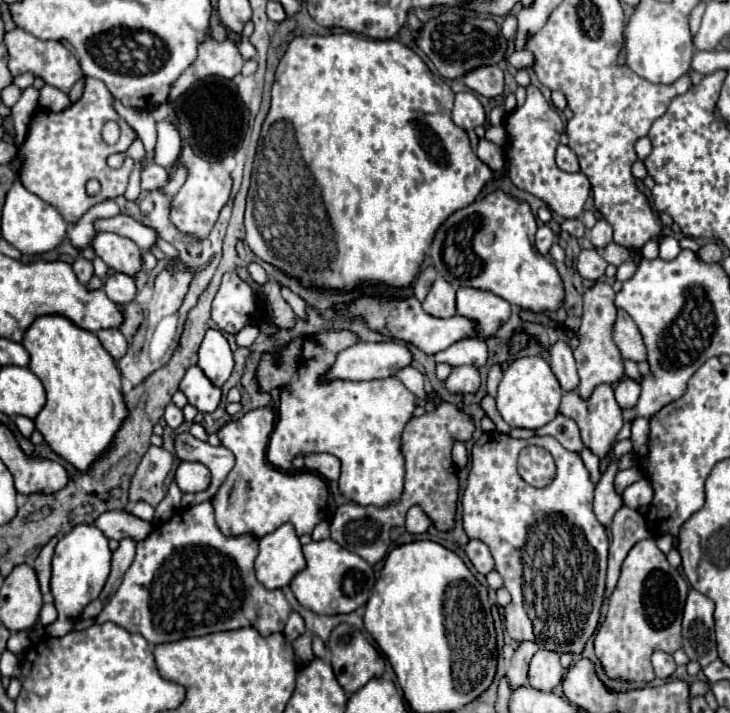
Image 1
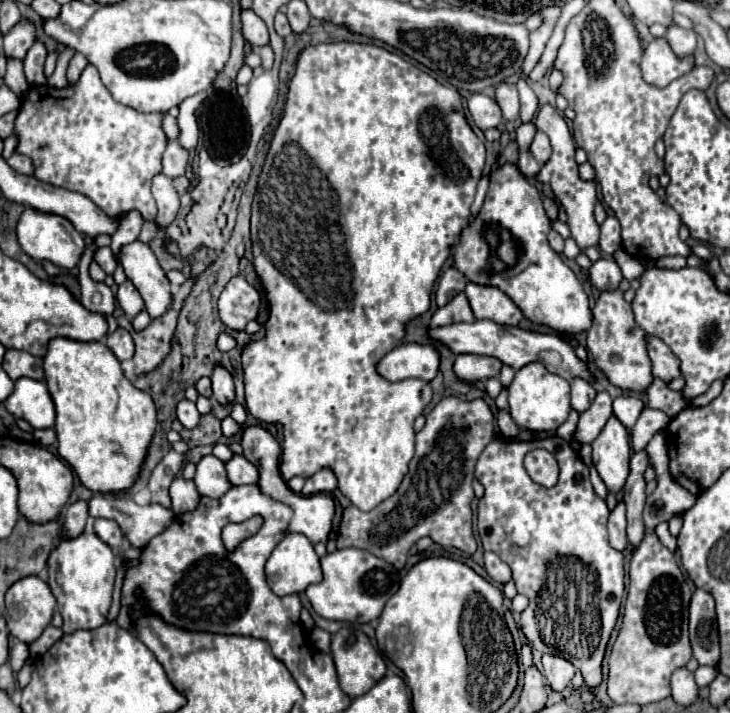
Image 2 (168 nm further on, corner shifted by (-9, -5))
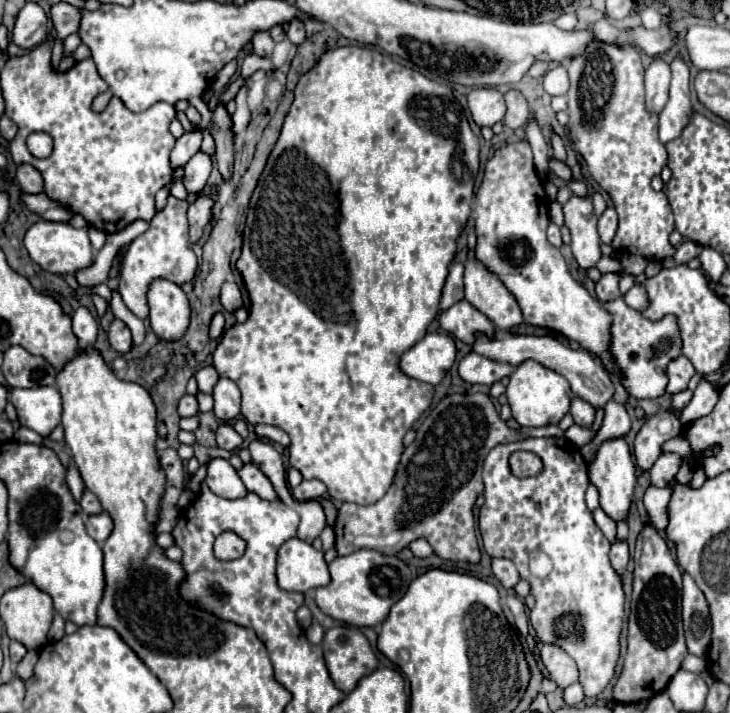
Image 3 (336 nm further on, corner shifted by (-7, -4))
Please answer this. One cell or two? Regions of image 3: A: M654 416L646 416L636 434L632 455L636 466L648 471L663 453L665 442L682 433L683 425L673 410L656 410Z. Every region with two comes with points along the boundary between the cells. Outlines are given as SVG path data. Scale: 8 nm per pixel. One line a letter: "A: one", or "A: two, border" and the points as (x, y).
A: one

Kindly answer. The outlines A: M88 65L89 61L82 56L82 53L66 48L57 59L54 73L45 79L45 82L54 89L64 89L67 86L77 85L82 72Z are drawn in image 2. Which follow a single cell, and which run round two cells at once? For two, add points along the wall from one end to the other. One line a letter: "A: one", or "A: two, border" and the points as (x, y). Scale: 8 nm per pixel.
A: two, border (74, 51), (65, 70), (68, 85)

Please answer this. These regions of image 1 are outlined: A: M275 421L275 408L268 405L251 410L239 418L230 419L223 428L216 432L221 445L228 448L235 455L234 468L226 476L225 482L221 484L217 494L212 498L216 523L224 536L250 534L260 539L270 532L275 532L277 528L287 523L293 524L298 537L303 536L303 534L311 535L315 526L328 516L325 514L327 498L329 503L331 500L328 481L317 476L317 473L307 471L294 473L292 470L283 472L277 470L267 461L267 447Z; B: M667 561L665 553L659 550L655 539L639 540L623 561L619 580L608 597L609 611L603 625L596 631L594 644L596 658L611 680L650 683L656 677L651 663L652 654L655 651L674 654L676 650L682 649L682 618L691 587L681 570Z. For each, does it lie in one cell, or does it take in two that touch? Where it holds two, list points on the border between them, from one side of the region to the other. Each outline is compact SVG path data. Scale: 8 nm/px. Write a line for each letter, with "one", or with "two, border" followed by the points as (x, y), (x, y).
A: one
B: one

